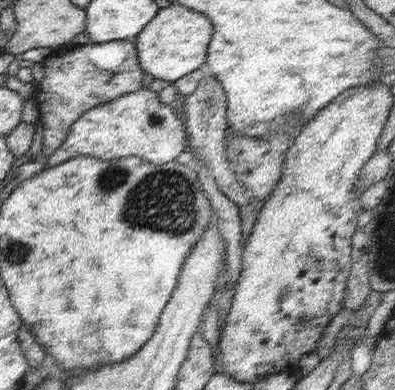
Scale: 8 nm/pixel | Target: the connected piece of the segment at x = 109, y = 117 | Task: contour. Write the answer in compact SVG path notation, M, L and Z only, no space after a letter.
M150 89L135 90L86 111L73 123L60 148L48 156L46 167L57 167L74 156L92 156L112 160L138 156L153 164L167 164L188 150L188 134L183 119L161 103L158 93Z

